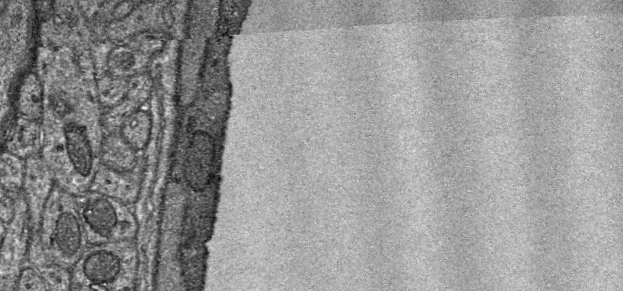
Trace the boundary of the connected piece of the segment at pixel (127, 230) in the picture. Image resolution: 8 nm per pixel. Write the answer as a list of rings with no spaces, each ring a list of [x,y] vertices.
[[[90,190],[76,196],[75,202],[89,245],[134,240],[137,222],[132,206]]]

